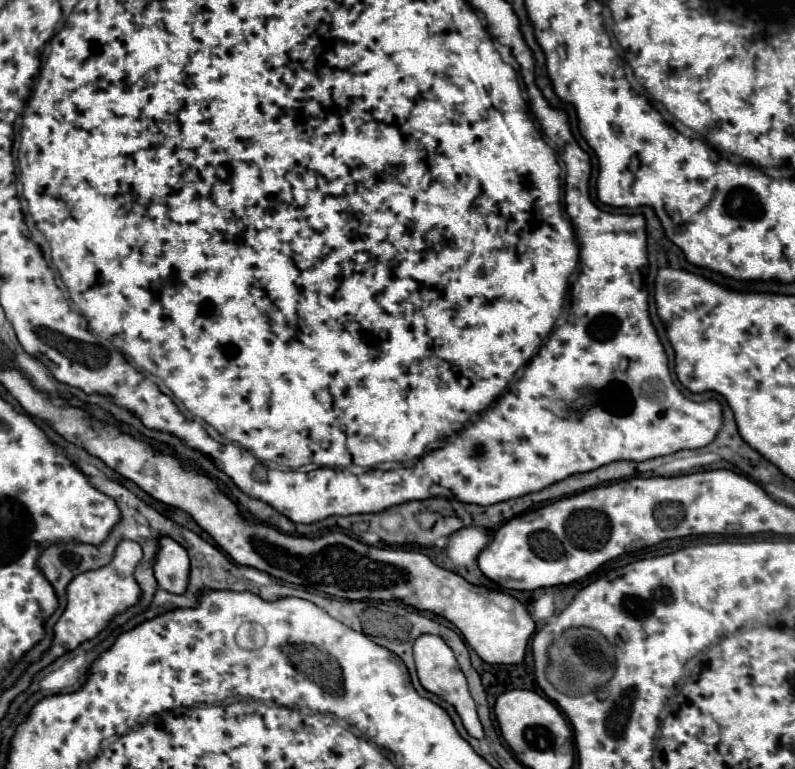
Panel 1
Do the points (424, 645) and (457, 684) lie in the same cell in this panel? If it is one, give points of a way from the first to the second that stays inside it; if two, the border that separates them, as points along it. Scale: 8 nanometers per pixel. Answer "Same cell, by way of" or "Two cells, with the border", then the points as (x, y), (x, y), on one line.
Same cell, by way of (427, 670)

